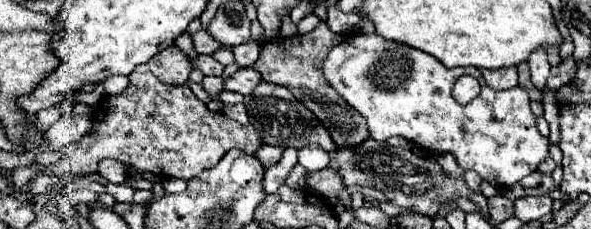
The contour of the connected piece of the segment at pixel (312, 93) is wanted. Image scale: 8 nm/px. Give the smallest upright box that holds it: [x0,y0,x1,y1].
[254,21,370,149]

